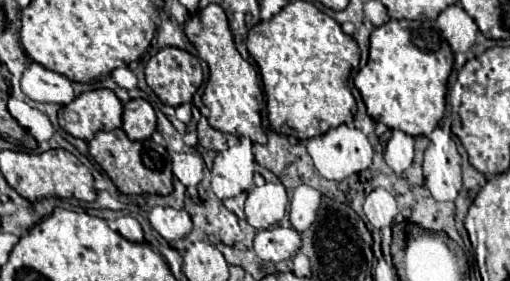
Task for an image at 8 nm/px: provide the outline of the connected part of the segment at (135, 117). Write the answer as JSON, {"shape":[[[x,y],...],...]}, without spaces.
{"shape":[[[142,98],[128,100],[124,104],[122,122],[122,128],[130,136],[130,140],[146,140],[156,132],[154,108]]]}

